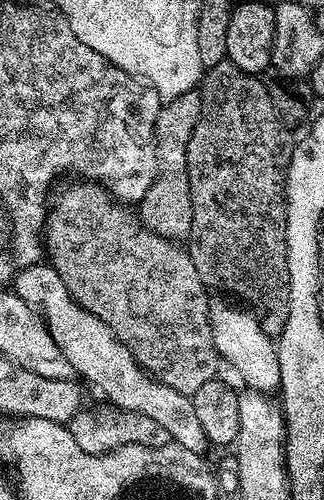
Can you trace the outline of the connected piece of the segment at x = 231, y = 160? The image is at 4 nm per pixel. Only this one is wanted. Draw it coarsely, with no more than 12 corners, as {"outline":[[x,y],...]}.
{"outline":[[205,69],[188,251],[268,335],[290,313],[296,143],[267,81]]}

